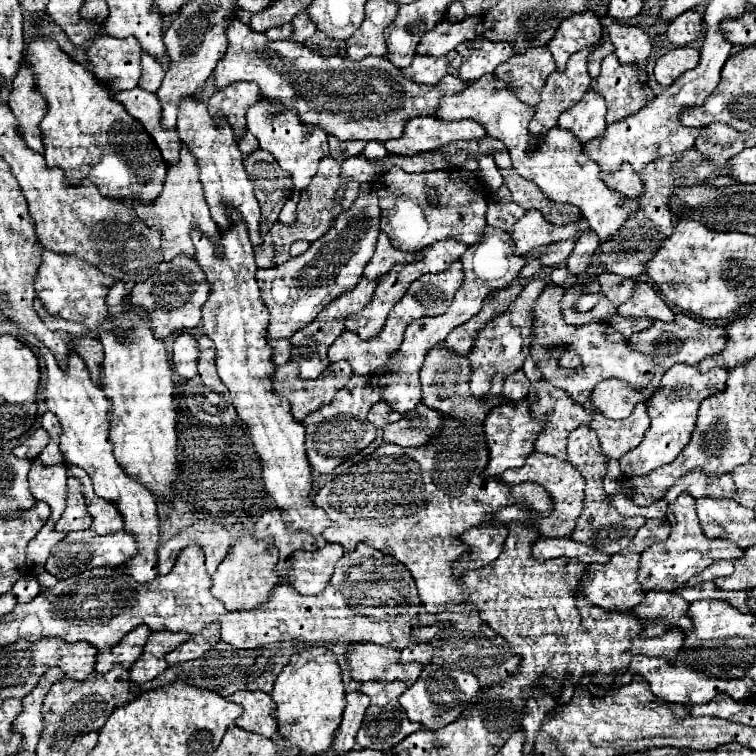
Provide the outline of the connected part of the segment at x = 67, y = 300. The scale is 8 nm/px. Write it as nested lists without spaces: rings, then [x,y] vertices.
[[[42,248],[40,258],[42,258],[42,264],[40,264],[38,278],[34,282],[36,296],[44,302],[44,306],[52,316],[80,322],[90,330],[92,338],[98,338],[98,332],[104,328],[104,322],[108,320],[106,296],[110,286],[116,280],[108,274],[96,272],[96,268],[92,268],[88,262],[76,256],[56,256],[54,252],[48,252]]]

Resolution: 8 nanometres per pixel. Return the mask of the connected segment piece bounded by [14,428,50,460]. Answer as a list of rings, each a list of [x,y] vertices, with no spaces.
[[[38,428],[22,446],[14,448],[14,454],[18,458],[26,458],[26,460],[36,460],[36,456],[40,456],[40,452],[46,448],[46,444],[50,442],[50,436],[44,428]]]

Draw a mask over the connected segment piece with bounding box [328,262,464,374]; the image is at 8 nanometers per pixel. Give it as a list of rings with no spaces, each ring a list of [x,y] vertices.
[[[454,262],[448,270],[440,272],[440,274],[426,274],[422,278],[418,278],[416,282],[410,284],[410,288],[406,290],[404,298],[396,304],[396,308],[392,308],[380,336],[372,338],[372,340],[360,340],[360,336],[352,334],[352,332],[342,332],[342,336],[338,336],[334,340],[334,344],[328,348],[328,356],[330,362],[338,362],[338,360],[346,360],[350,362],[354,374],[374,374],[380,366],[386,364],[386,360],[400,348],[402,344],[402,336],[406,326],[416,320],[416,318],[424,318],[424,316],[440,316],[446,312],[446,308],[452,304],[452,298],[456,294],[456,290],[462,284],[462,264]]]

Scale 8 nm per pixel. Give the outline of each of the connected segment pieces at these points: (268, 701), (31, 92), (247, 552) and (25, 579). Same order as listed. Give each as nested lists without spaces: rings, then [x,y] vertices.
[[[256,690],[256,692],[236,692],[230,696],[230,702],[236,702],[244,708],[242,716],[236,720],[236,726],[248,732],[256,732],[262,736],[274,736],[276,734],[276,720],[272,720],[270,712],[276,708],[274,700]]]
[[[22,64],[20,72],[16,74],[16,78],[12,82],[8,106],[20,122],[20,130],[22,130],[22,136],[24,136],[28,148],[44,154],[44,144],[42,144],[38,126],[46,114],[46,100],[36,90],[34,74],[28,68],[28,64]]]
[[[252,534],[240,536],[236,546],[232,546],[232,552],[224,558],[216,574],[212,576],[212,596],[216,596],[220,602],[224,602],[226,612],[234,610],[252,610],[260,604],[266,604],[272,594],[272,588],[278,584],[284,584],[284,580],[278,580],[276,563],[279,552],[276,548],[268,548],[270,540],[256,540]]]
[[[26,574],[26,576],[22,576],[18,580],[18,584],[14,584],[12,594],[16,596],[18,602],[30,602],[32,598],[38,596],[38,588],[40,588],[40,584],[36,582],[36,578],[30,576],[30,574]]]

